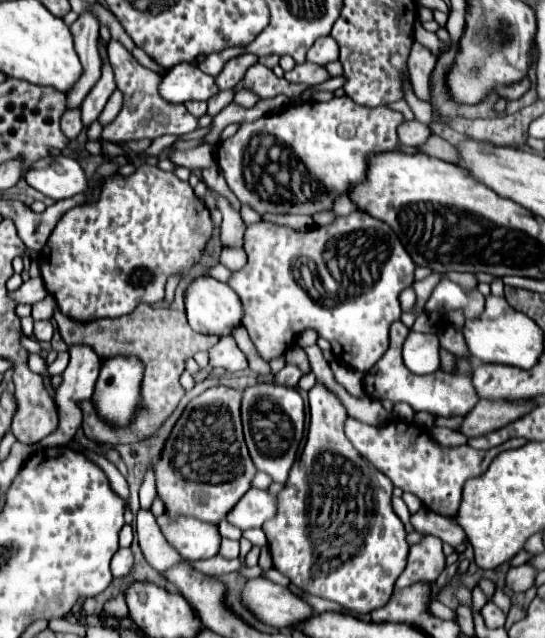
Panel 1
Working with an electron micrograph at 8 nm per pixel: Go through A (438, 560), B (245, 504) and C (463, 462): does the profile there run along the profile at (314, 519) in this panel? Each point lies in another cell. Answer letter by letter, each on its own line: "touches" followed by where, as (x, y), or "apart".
A: touches (403, 566)
B: touches (274, 513)
C: touches (364, 456)

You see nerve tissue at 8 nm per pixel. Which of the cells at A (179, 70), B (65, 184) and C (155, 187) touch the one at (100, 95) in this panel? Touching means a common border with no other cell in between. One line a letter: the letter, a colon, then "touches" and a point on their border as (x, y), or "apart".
A: apart
B: apart
C: apart

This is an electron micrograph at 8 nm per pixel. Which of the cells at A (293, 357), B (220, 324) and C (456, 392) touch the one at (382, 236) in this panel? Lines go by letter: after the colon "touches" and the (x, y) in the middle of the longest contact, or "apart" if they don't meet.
A: touches (288, 347)
B: touches (239, 299)
C: touches (386, 349)

